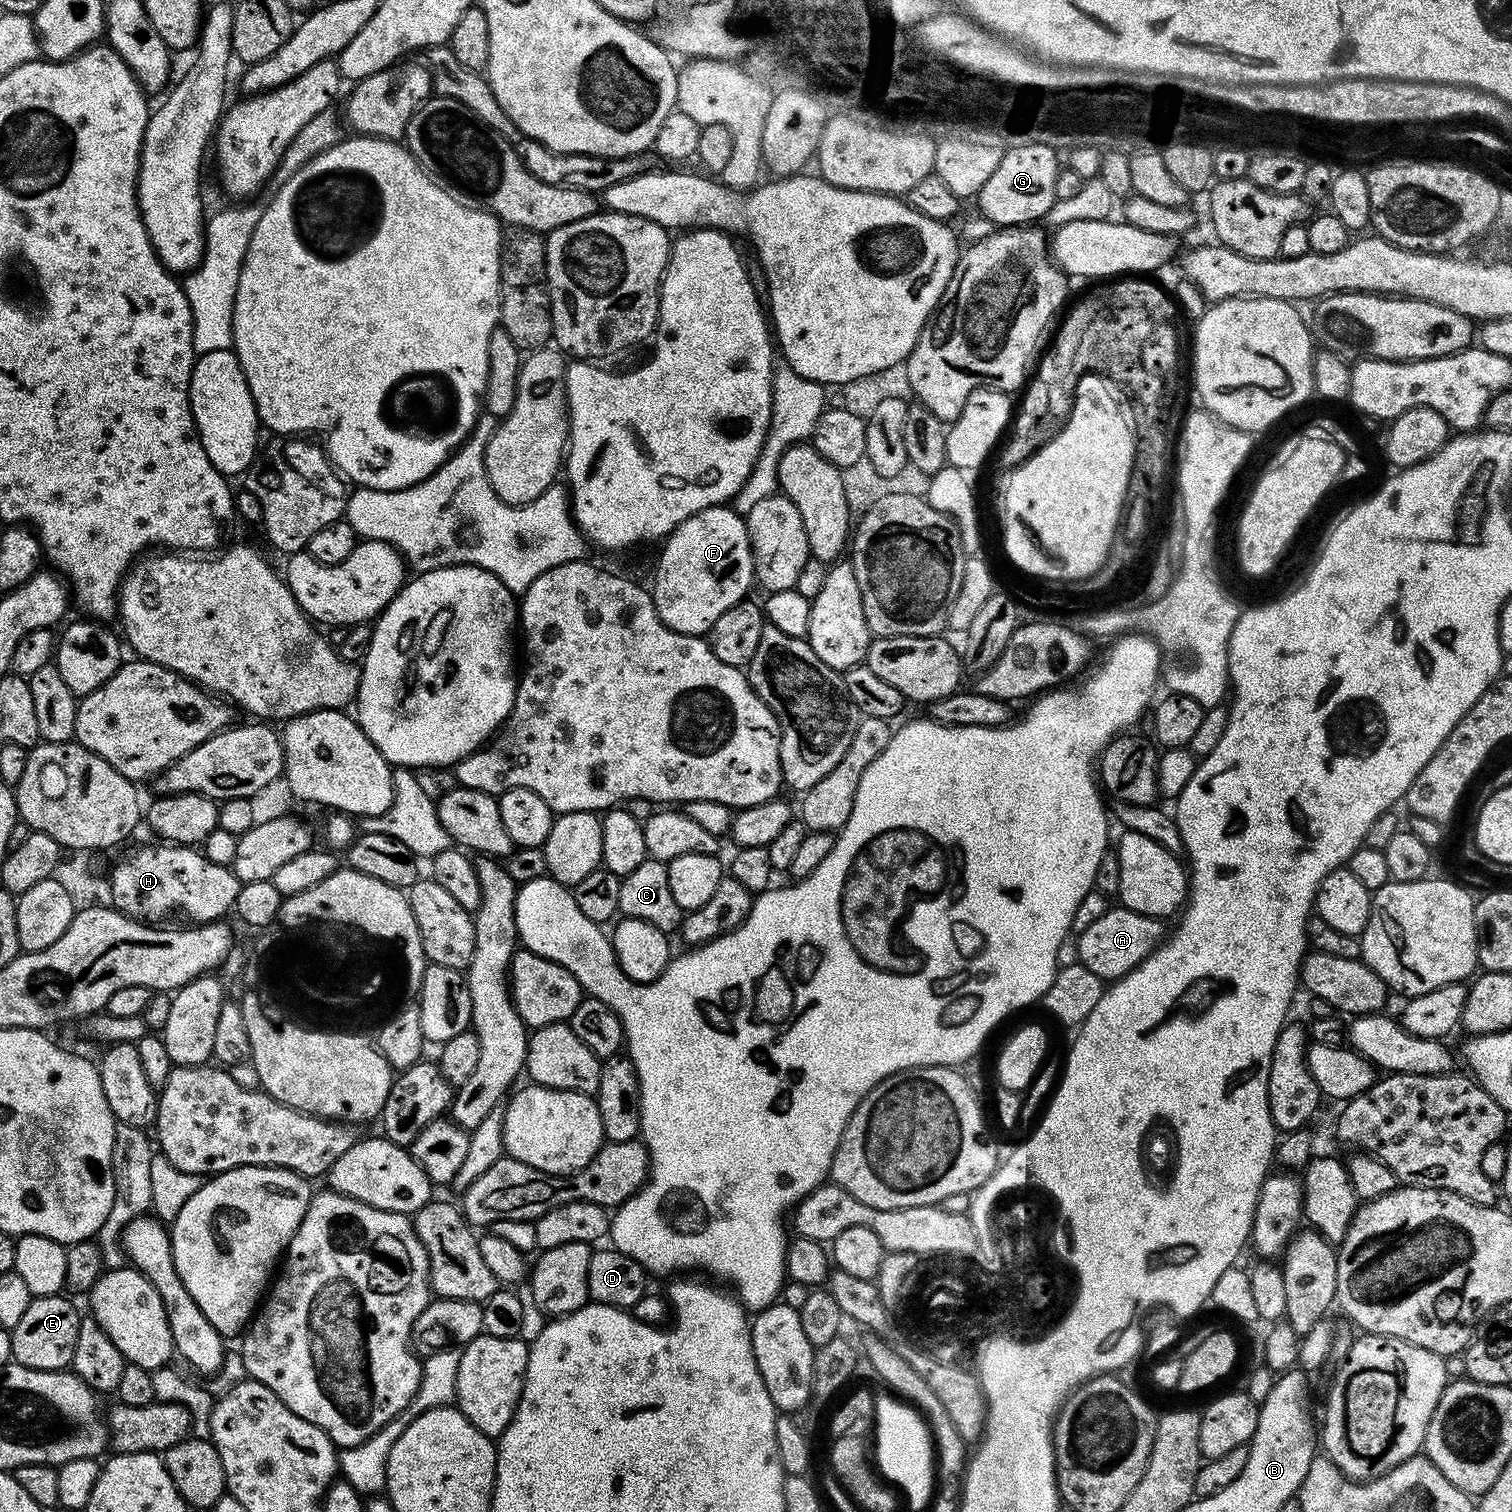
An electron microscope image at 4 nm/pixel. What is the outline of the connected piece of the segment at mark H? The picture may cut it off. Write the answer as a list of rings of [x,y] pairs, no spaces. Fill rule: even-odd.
[[[192,846],[160,847],[140,848],[113,866],[111,907],[133,920],[180,911],[192,922],[220,922],[235,909],[241,882],[229,865],[210,862]]]

